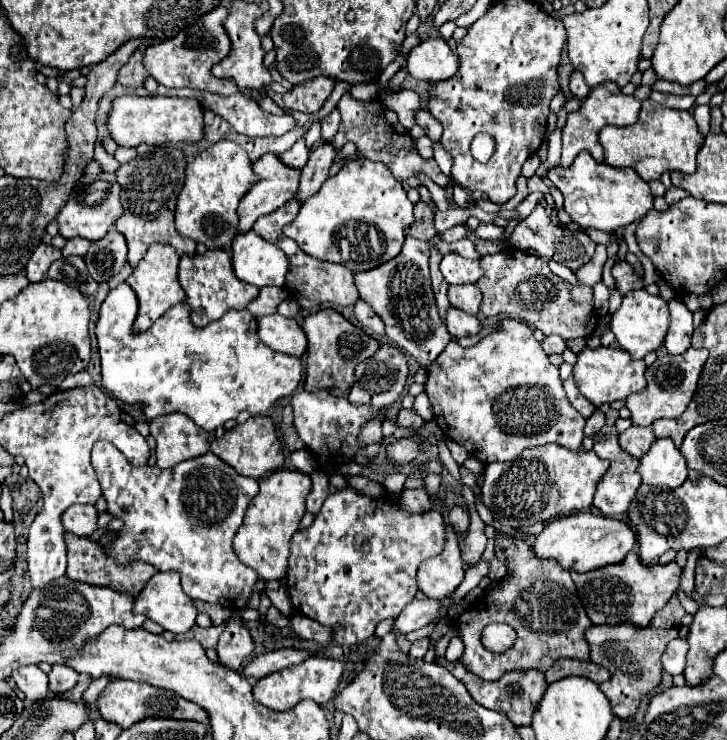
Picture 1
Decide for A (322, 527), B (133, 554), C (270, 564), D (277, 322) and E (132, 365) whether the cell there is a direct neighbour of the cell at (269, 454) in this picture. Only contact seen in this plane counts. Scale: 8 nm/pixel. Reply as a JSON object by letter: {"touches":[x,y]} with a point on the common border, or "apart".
{"A":"apart","B":{"touches":[231,466]},"C":{"touches":[270,474]},"D":"apart","E":{"touches":[260,413]}}

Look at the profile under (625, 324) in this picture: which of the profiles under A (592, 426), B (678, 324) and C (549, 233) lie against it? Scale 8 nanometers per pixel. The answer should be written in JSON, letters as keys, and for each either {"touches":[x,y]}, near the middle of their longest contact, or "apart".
{"A":"apart","B":{"touches":[668,321]},"C":"apart"}

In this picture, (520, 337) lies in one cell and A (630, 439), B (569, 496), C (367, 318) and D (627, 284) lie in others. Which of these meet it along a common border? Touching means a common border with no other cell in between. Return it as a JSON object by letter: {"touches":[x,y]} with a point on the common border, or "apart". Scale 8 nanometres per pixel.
{"A":"apart","B":{"touches":[534,447]},"C":"apart","D":"apart"}

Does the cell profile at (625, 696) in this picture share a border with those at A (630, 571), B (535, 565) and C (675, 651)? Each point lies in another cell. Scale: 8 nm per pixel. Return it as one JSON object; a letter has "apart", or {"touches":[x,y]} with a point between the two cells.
{"A":{"touches":[632,621]},"B":{"touches":[587,642]},"C":{"touches":[664,651]}}

